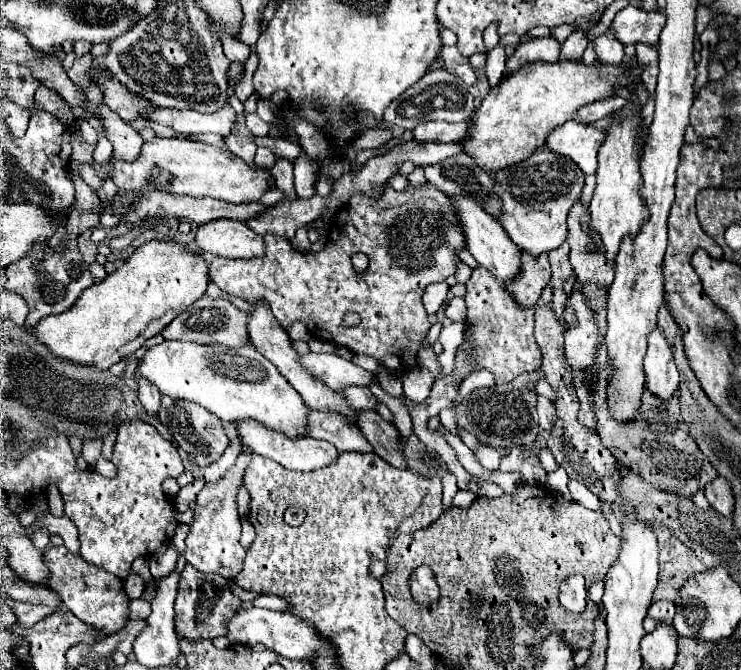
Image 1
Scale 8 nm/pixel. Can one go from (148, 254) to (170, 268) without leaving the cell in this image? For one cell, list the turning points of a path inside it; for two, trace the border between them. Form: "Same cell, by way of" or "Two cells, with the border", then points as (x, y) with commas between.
Same cell, by way of (158, 267)

